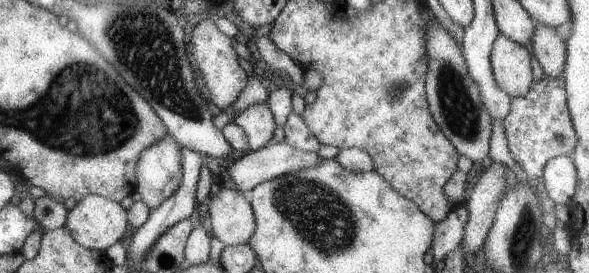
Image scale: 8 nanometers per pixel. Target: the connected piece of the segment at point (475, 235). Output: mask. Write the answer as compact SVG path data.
M491 161L488 167L479 170L480 179L476 181L465 203L469 211L469 220L461 241L465 255L468 252L476 254L482 249L494 223L501 195L507 191L504 164Z

